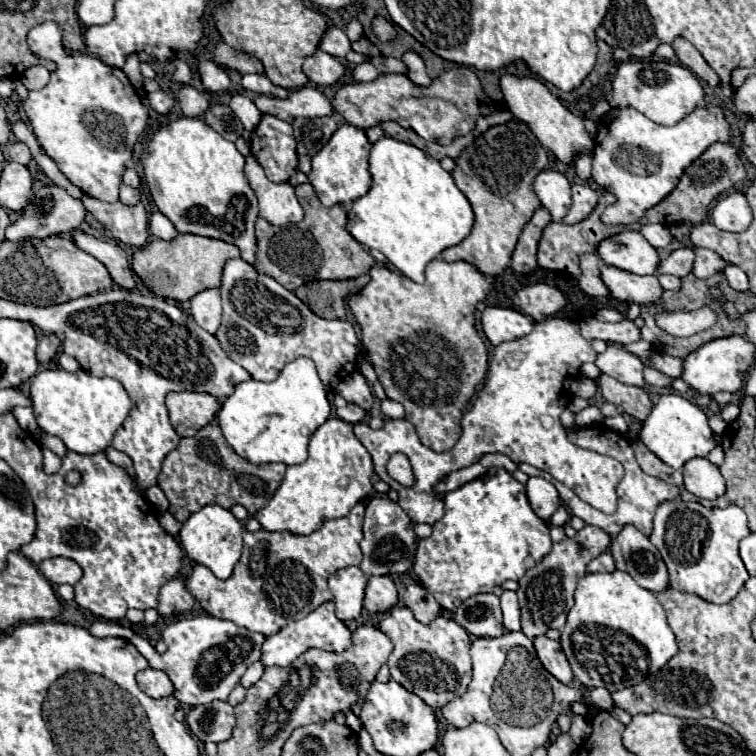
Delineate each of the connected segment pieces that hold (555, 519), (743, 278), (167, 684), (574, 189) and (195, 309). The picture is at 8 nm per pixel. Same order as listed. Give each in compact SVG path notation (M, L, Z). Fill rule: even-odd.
M562 505L558 510L552 515L552 517L547 521L549 528L555 526L564 526L570 519L570 516Z
M731 264L731 266L723 268L723 276L727 278L727 282L729 282L731 288L735 288L735 290L739 290L739 292L747 292L747 290L749 290L747 274L745 274L741 268L737 268L737 266Z
M147 668L137 674L137 686L151 698L165 698L173 694L173 684L169 676L161 670Z
M573 184L571 186L571 196L573 196L573 204L571 204L567 216L563 218L563 224L581 222L597 206L597 192L593 188L589 188L587 184Z
M217 288L203 290L191 298L191 316L207 332L215 334L221 324L221 296Z

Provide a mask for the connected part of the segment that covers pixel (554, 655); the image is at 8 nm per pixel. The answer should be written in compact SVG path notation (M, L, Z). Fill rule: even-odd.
M537 636L533 640L535 644L535 650L537 650L537 656L541 660L541 664L563 684L571 684L573 680L573 672L571 672L571 666L561 650L561 644L555 642L555 640L549 640L547 636Z

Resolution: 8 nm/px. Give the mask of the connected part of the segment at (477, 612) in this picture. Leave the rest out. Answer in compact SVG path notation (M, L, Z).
M495 594L471 596L457 608L453 620L457 620L473 636L493 638L505 632L501 622L499 598Z

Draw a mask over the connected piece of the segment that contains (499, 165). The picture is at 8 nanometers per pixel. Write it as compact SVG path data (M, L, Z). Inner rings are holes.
M513 120L501 126L493 126L485 134L477 136L475 142L457 158L457 166L451 172L457 188L471 202L475 224L463 242L453 248L445 248L439 258L445 262L465 260L487 278L503 274L509 266L523 226L541 206L533 192L533 180L541 170L547 168L547 164L547 150L523 122Z

